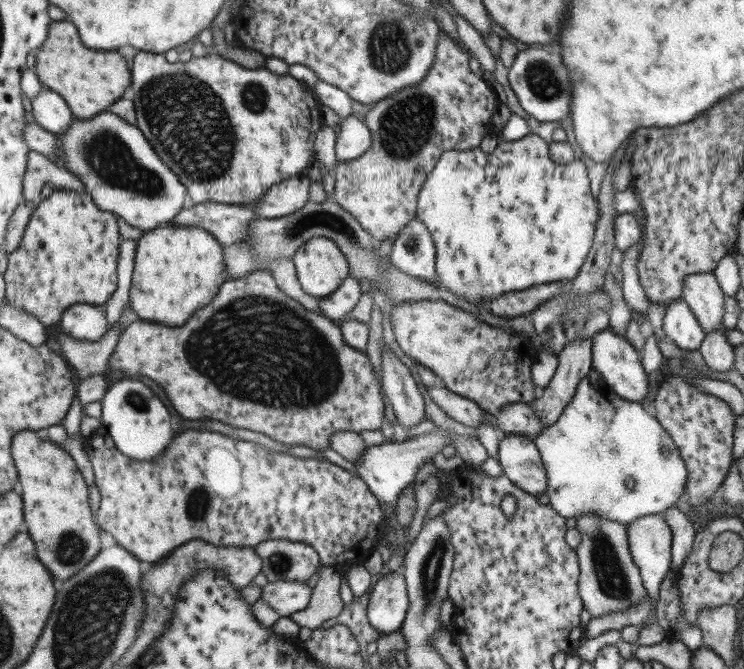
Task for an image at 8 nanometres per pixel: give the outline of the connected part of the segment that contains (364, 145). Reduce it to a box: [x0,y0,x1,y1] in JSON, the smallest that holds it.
[334,115,370,162]

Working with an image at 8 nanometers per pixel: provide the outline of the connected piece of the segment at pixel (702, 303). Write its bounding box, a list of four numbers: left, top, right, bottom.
[680,272,725,335]

